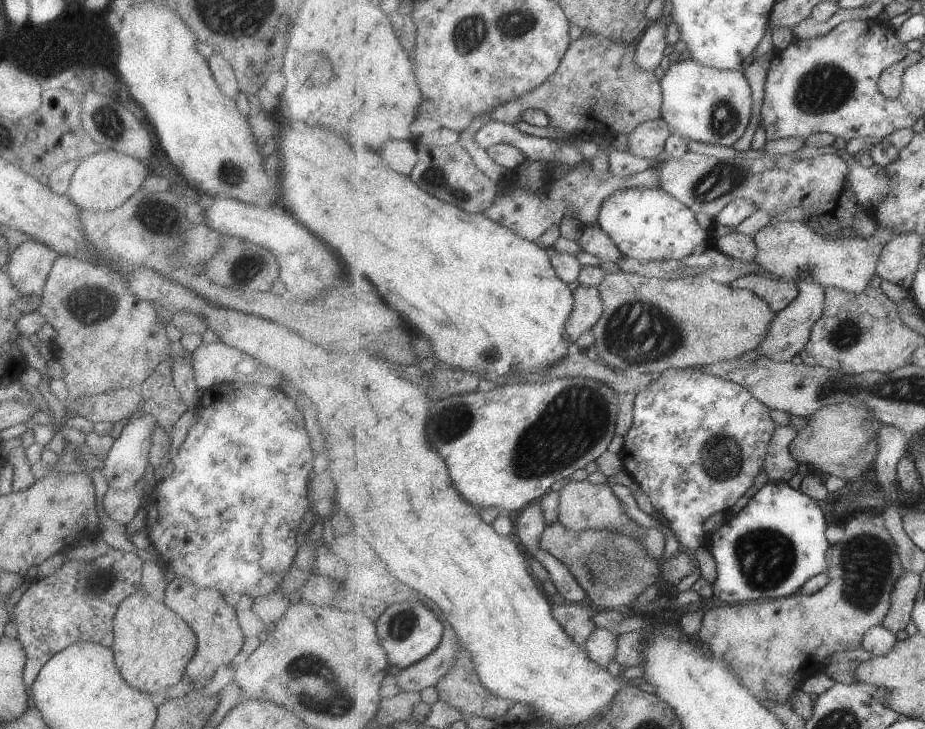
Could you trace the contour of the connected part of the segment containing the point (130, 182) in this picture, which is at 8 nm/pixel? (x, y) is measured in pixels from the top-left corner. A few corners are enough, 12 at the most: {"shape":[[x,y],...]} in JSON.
{"shape":[[101,149],[78,161],[65,195],[79,209],[111,210],[151,167]]}

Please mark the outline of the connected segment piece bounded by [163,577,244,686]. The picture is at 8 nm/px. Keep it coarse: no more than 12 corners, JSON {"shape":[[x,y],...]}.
{"shape":[[173,577],[163,604],[187,623],[195,654],[183,677],[204,686],[244,645],[221,592]]}

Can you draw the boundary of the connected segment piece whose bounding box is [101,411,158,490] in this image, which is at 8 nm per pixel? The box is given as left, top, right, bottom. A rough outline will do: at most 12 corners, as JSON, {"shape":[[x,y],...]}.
{"shape":[[129,416],[101,471],[109,487],[133,489],[143,476],[158,425]]}

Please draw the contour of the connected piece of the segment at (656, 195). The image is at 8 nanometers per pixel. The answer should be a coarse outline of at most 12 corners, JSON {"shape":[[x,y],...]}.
{"shape":[[662,187],[611,194],[598,224],[621,254],[683,260],[710,229]]}

